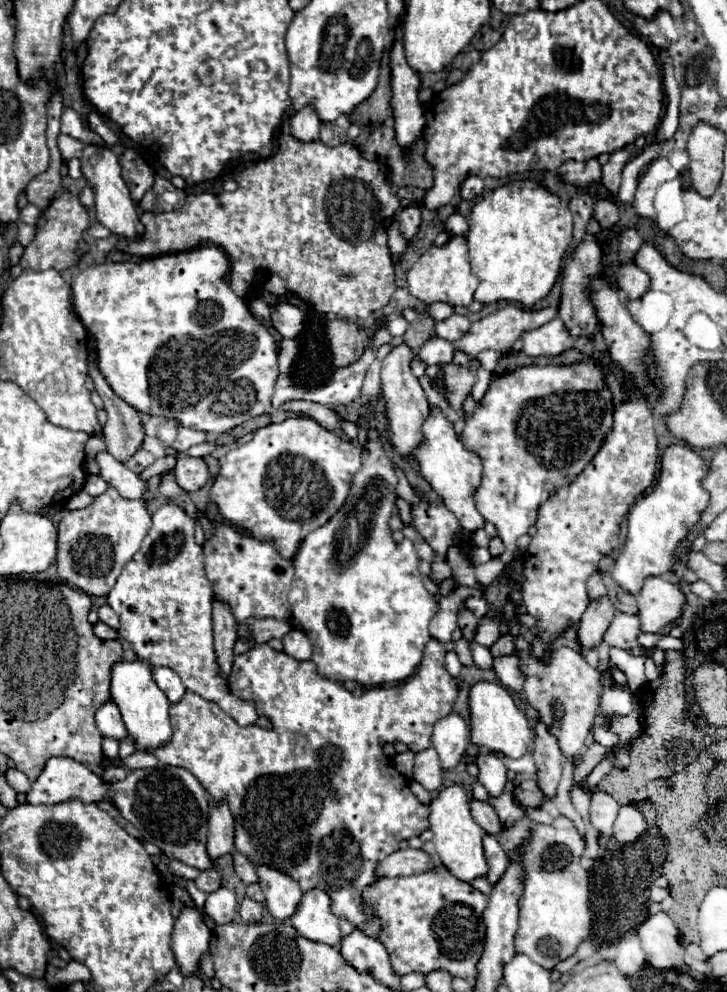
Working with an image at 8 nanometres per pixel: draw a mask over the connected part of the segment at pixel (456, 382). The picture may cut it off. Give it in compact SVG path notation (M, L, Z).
M440 364L426 368L428 378L432 380L434 388L442 392L456 412L462 410L464 398L470 394L476 376L472 370L454 370L454 364Z

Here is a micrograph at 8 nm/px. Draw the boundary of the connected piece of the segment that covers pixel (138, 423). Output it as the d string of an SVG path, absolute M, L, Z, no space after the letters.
M94 352L90 354L88 372L90 372L90 376L94 380L94 388L98 390L100 398L104 400L104 408L108 412L108 422L104 426L106 450L112 456L116 456L116 460L128 462L140 450L140 446L146 438L144 426L142 426L142 416L140 416L140 412L136 412L136 408L132 408L130 404L120 400L120 396L116 396L116 392L110 388L110 384L104 380L102 372L98 370L98 366L94 362Z

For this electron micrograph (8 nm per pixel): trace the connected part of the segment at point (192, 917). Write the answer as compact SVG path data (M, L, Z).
M184 906L172 932L172 950L182 974L190 976L198 968L200 956L208 950L210 928L196 906Z

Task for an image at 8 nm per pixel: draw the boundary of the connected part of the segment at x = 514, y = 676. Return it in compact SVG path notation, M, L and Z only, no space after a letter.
M502 656L502 658L494 658L494 672L496 676L502 680L504 686L508 686L514 692L522 690L522 672L518 668L518 660L516 656Z

